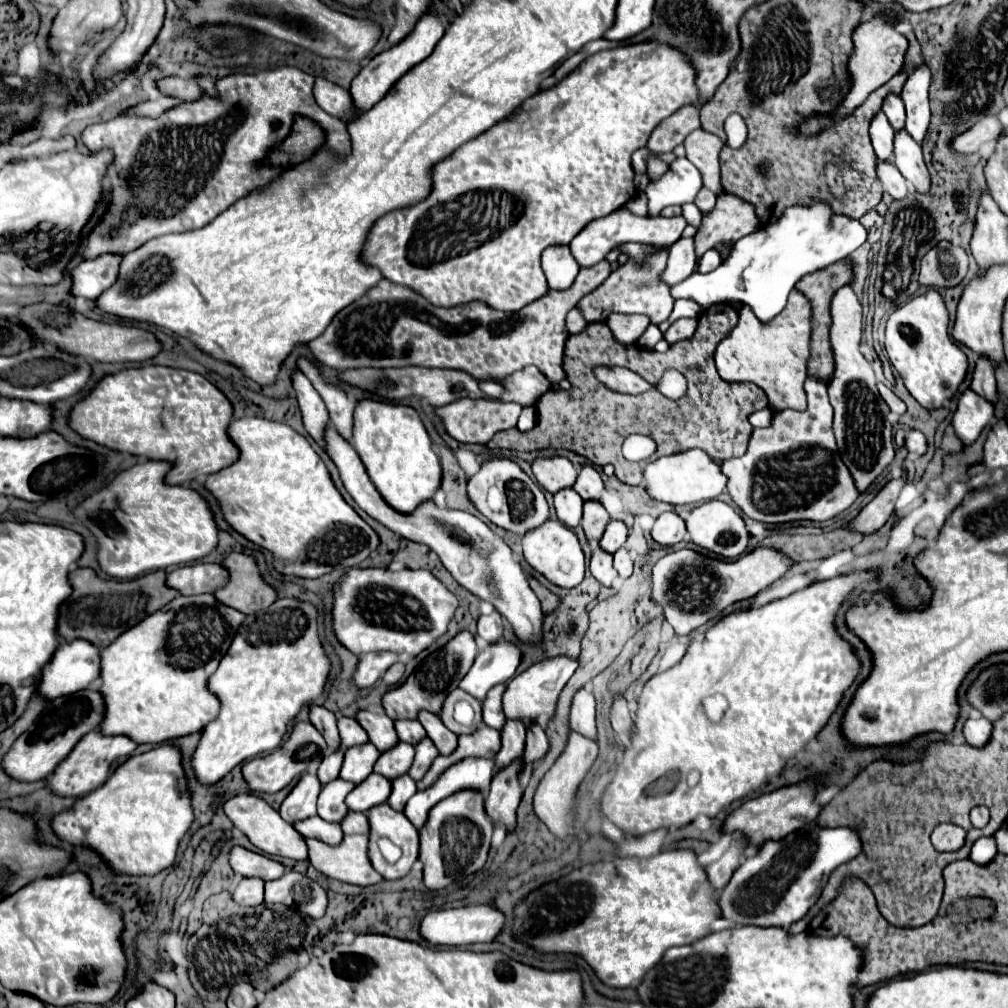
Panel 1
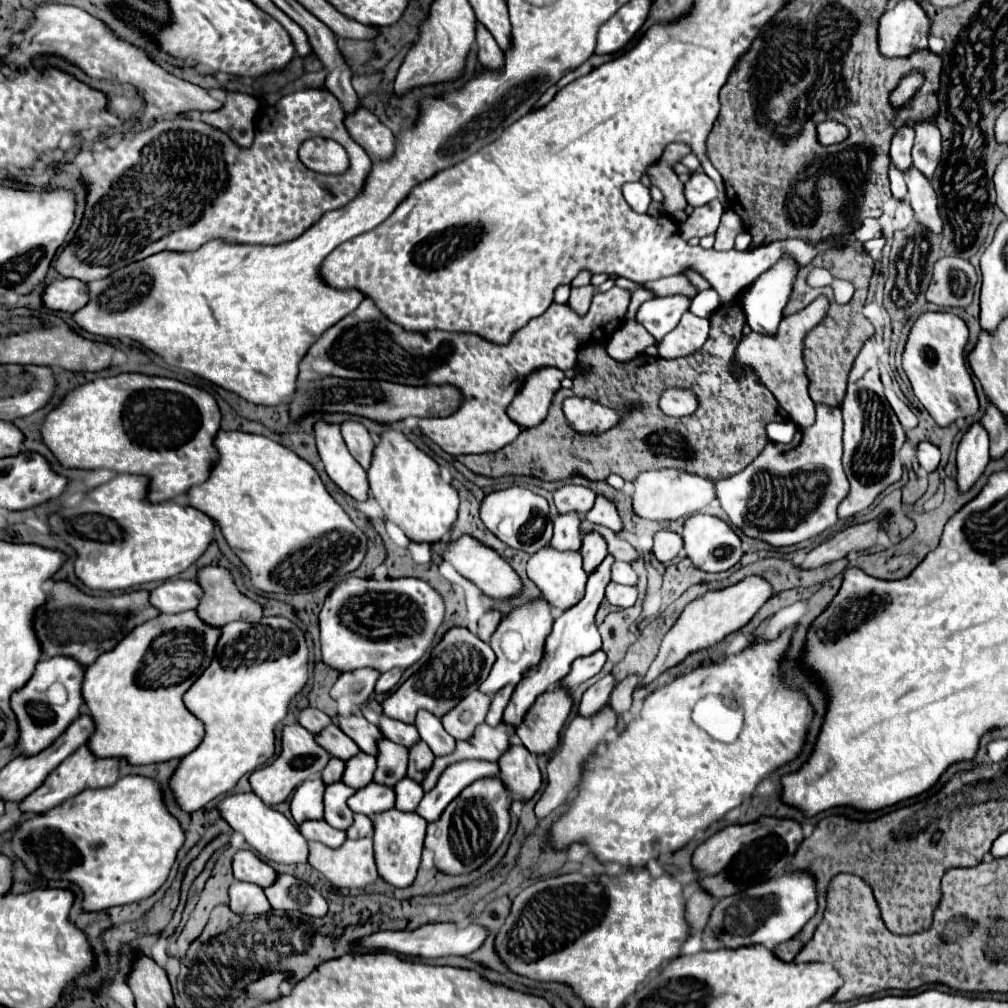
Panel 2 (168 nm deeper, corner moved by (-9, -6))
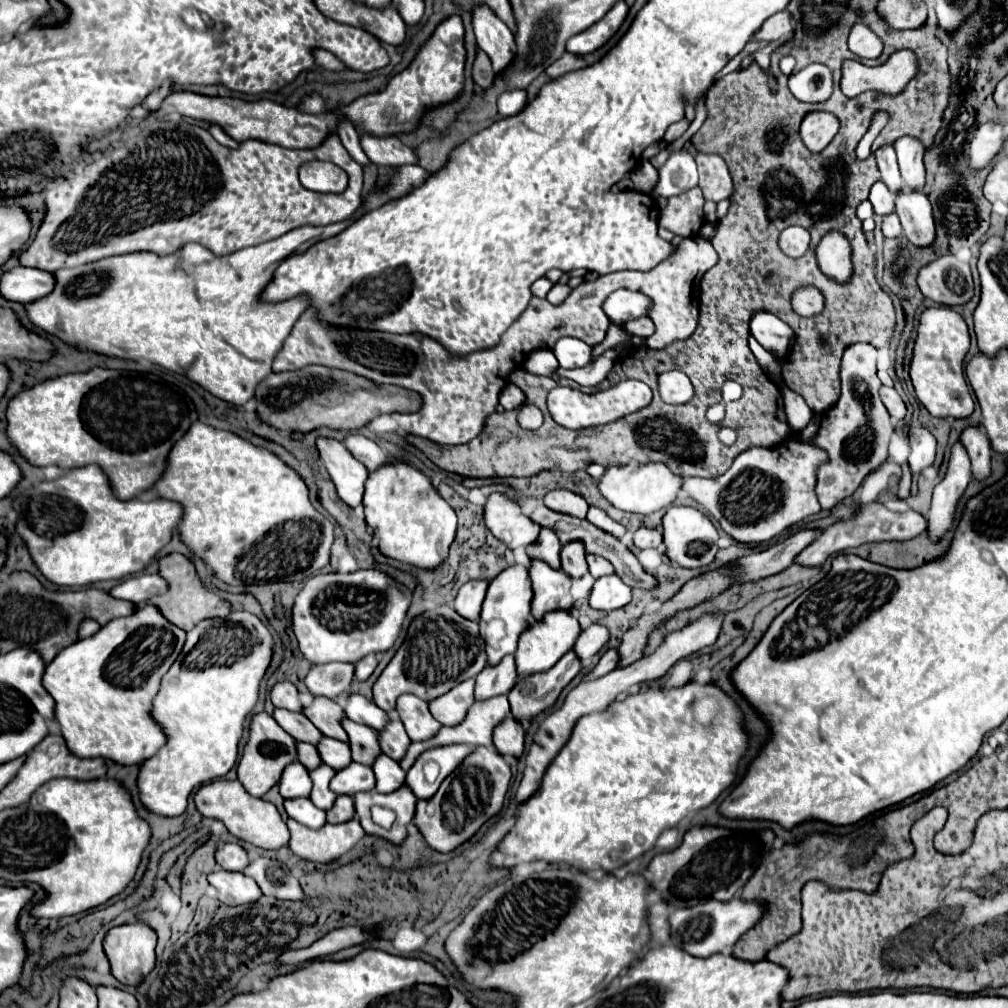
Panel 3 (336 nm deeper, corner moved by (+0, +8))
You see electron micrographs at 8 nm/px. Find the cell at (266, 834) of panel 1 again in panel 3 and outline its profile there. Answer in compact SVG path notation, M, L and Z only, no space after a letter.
M220 779L220 781L204 783L196 791L194 803L196 803L196 809L200 811L202 817L222 821L226 825L226 829L242 841L248 841L248 843L262 847L262 849L280 849L280 847L288 845L288 837L290 837L288 827L282 821L278 809L264 799L256 799L256 797L248 795L240 781Z

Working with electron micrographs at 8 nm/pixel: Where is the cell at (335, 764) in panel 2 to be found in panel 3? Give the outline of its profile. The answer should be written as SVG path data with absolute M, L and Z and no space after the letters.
M296 743L296 747L298 747L298 761L306 769L316 769L316 765L322 763L314 745L310 745L310 743Z

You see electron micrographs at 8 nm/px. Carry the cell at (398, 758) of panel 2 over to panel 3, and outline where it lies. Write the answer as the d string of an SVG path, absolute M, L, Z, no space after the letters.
M344 719L344 731L348 733L348 745L352 749L352 761L362 765L372 765L374 759L382 753L378 745L378 731L368 725L360 725L354 721Z

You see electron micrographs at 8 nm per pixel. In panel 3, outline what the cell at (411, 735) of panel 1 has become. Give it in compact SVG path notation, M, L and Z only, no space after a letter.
M358 693L348 695L348 705L344 707L344 715L356 723L370 725L372 729L382 729L388 723L388 713L384 713L378 705L364 699Z

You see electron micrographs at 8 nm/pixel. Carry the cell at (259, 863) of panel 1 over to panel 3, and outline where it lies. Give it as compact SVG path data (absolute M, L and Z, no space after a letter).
M224 843L216 849L216 863L226 871L240 871L250 863L250 859L240 845Z

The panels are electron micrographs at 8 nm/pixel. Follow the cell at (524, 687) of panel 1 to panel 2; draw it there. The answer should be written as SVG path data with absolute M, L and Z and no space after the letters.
M595 651L587 657L579 657L573 661L571 665L571 671L565 675L565 679L559 681L559 687L565 687L565 689L577 689L579 683L587 681L589 677L597 675L605 665L605 653L603 651Z

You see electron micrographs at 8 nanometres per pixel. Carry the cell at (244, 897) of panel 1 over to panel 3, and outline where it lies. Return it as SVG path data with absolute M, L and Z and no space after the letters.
M212 871L208 875L208 883L218 891L218 899L224 905L244 905L244 903L254 903L260 899L260 887L246 875L242 873L232 873L232 871Z

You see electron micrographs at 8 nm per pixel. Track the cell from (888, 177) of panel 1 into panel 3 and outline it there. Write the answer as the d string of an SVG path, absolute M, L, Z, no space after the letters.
M890 213L890 215L886 215L886 217L882 219L882 233L884 233L886 239L896 239L896 237L902 235L900 221L898 221L898 217L896 217L894 213Z

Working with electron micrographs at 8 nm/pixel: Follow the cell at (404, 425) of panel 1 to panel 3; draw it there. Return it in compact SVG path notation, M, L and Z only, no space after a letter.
M392 463L370 473L364 493L366 523L378 537L378 551L416 569L436 571L448 557L456 535L456 513L438 495L430 479L408 463Z

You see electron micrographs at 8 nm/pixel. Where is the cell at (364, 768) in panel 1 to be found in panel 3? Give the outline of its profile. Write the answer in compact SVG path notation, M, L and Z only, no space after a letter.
M324 737L324 741L320 741L316 745L320 757L322 757L322 763L330 765L332 769L344 769L346 765L352 763L352 757L350 757L350 749L346 743L342 741L336 741L336 739L330 739L330 737Z

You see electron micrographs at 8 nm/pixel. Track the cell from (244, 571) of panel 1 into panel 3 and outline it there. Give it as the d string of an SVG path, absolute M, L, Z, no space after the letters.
M172 553L172 555L160 557L158 559L158 575L164 577L164 581L168 581L168 593L156 595L156 597L152 597L152 601L142 603L142 605L156 605L160 609L160 613L164 613L164 617L168 621L172 621L172 625L178 625L180 629L190 631L202 619L228 617L230 615L230 603L220 599L216 593L204 589L204 585L200 583L200 579L194 571L194 565L184 555Z

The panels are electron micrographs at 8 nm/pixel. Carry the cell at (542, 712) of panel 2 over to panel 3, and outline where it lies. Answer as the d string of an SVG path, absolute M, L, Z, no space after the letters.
M568 651L552 669L528 675L508 693L512 715L526 723L544 709L552 707L562 689L580 673L580 659Z

